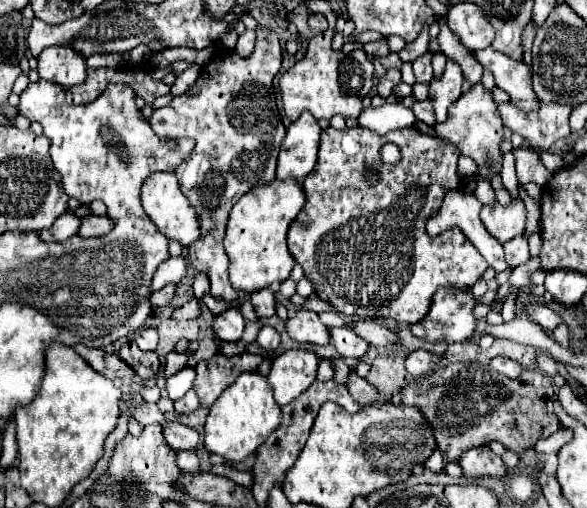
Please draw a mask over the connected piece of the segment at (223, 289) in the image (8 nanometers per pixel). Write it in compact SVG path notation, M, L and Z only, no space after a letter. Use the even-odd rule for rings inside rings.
M258 26L256 48L248 58L234 54L234 50L216 52L212 60L200 68L200 76L190 90L186 90L178 98L172 98L168 106L154 110L154 114L150 116L150 126L156 132L156 136L170 138L170 140L194 138L196 142L192 156L176 168L180 188L188 198L188 202L196 208L202 224L202 236L188 248L188 262L196 268L196 272L204 272L210 278L210 284L212 284L210 294L216 300L222 300L226 304L240 304L240 294L230 286L230 280L228 280L228 256L222 248L228 214L242 194L258 186L258 180L272 182L276 178L276 158L278 158L280 142L286 134L286 128L280 122L274 84L272 84L274 76L280 70L280 64L282 64L282 48L278 42L278 34L266 26Z

